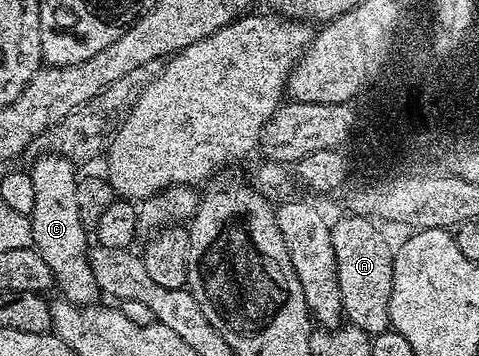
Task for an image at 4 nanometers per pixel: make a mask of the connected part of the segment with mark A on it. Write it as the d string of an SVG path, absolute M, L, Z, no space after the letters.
M351 213L345 214L345 219L335 220L332 223L332 244L334 245L334 253L336 254L336 272L338 273L338 289L342 289L342 303L344 305L343 318L349 324L358 329L362 329L370 336L378 336L383 331L391 328L392 322L390 321L390 295L392 293L392 260L394 258L393 244L388 244L388 239L379 231L381 228L377 226L373 220L365 219L363 215L354 215Z

